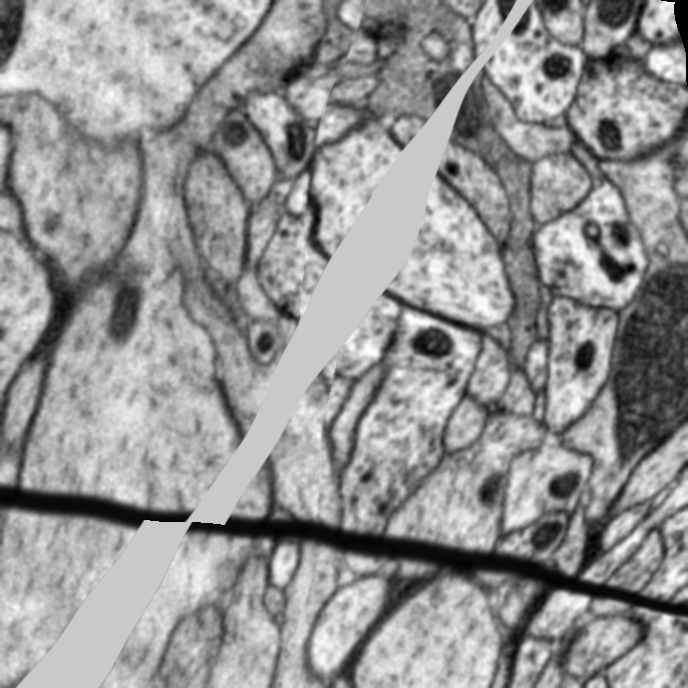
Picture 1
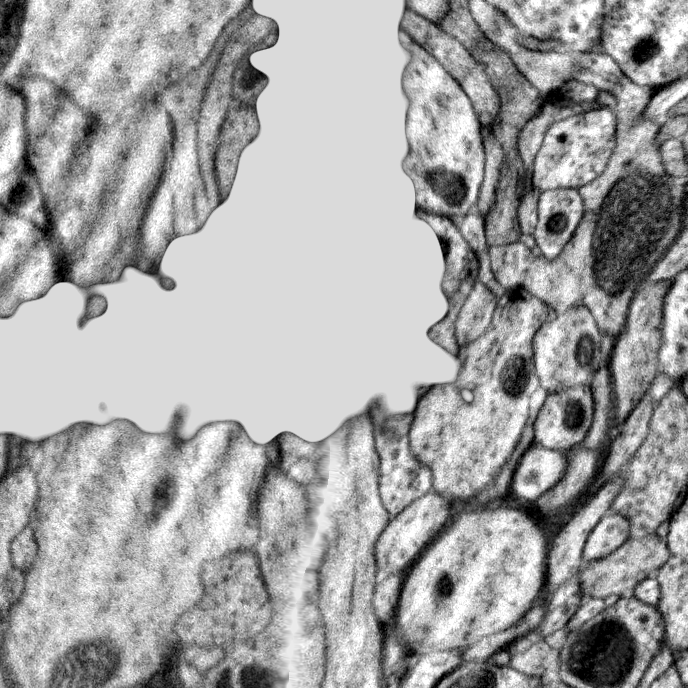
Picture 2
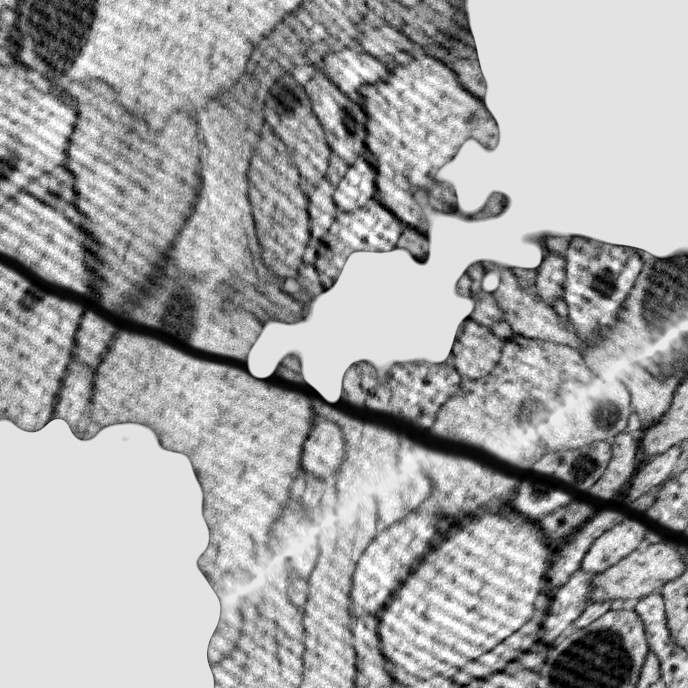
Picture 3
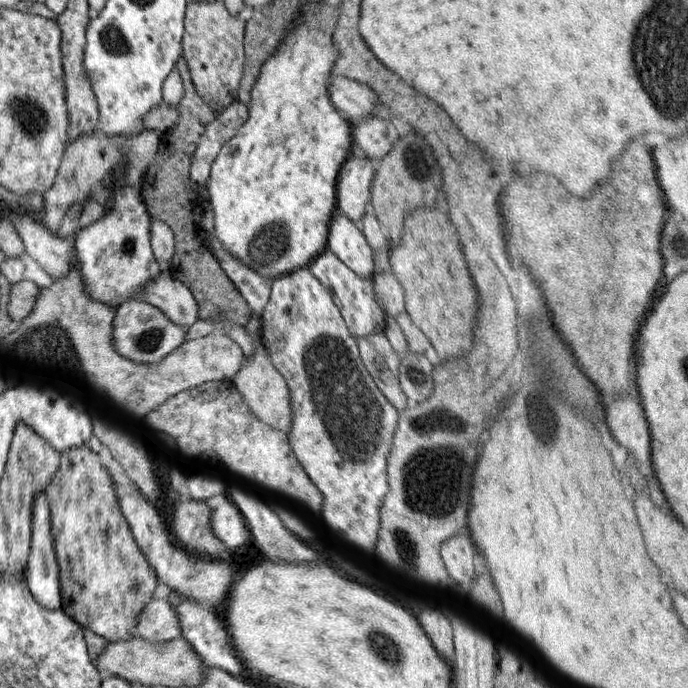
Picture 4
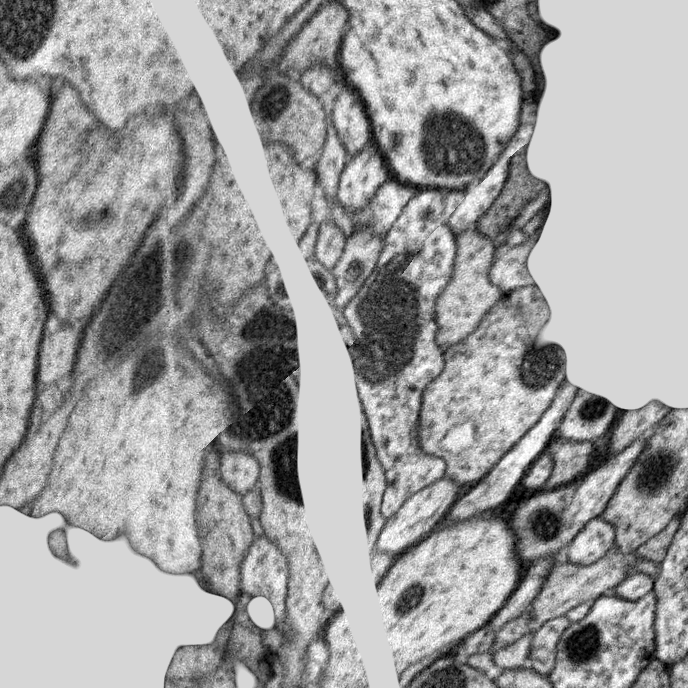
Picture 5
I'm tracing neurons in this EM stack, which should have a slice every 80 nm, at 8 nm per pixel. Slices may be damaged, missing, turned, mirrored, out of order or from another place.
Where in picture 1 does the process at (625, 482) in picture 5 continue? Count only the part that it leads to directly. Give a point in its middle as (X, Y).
(635, 573)

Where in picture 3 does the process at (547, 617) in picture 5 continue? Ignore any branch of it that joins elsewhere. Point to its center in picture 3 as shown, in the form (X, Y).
(641, 574)

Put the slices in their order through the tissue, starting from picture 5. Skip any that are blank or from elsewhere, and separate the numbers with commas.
5, 4, 2, 3, 1

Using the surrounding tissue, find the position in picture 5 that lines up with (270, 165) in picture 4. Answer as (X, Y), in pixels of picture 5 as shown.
(442, 69)

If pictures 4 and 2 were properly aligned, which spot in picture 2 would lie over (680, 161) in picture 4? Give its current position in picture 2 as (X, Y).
(2, 114)

